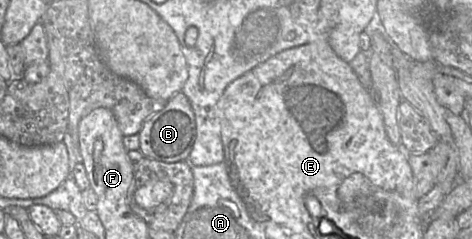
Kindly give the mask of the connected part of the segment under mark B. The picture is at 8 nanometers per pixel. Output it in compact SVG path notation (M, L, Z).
M182 92L174 94L159 112L143 124L139 135L139 150L144 158L173 163L186 161L196 139L196 121L190 101Z

